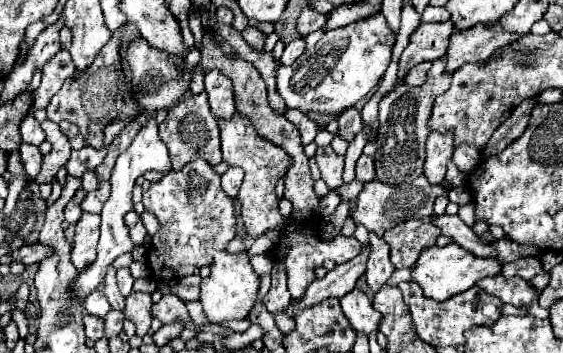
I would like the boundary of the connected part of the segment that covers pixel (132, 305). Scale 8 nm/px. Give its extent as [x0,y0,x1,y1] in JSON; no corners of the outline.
[123,291,153,337]

